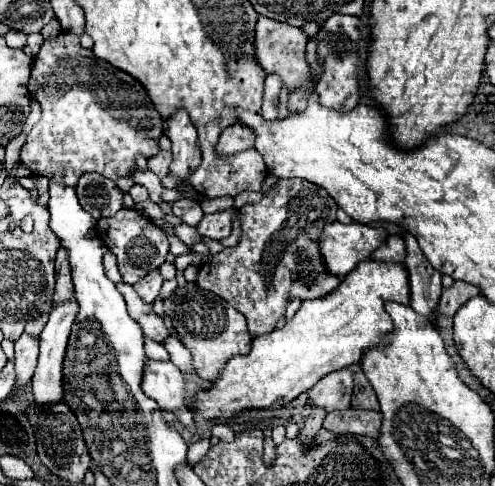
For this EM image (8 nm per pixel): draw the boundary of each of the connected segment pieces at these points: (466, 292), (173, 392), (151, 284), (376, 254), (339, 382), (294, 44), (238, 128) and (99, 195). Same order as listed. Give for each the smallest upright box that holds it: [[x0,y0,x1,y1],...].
[[437,281,479,317],[141,359,195,429],[135,269,163,303],[373,235,405,263],[307,369,353,411],[255,17,309,91],[217,123,255,155],[75,173,123,219]]

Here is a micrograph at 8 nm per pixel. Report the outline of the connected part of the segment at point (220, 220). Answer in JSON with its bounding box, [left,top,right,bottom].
[197,209,233,241]

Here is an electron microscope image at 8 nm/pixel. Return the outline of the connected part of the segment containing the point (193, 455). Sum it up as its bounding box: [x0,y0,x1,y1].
[187,439,209,467]

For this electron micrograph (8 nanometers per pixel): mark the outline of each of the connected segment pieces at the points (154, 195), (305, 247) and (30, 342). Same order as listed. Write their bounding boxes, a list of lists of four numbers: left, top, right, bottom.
[[131,165,163,203],[197,179,341,337],[15,333,39,389]]

